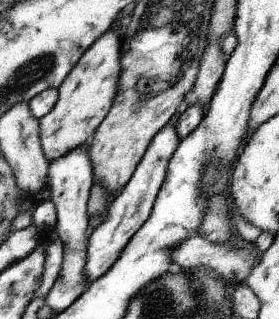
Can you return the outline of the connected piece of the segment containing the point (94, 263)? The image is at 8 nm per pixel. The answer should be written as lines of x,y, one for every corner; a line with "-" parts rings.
172,121
151,142
141,164
135,170
134,177
130,179
130,182
127,182
119,196
109,202
105,220
88,237
85,280
89,285
109,272
126,246
134,239
134,235
149,221
154,203
165,185
170,161
174,157
175,150
178,149
179,142
176,126

